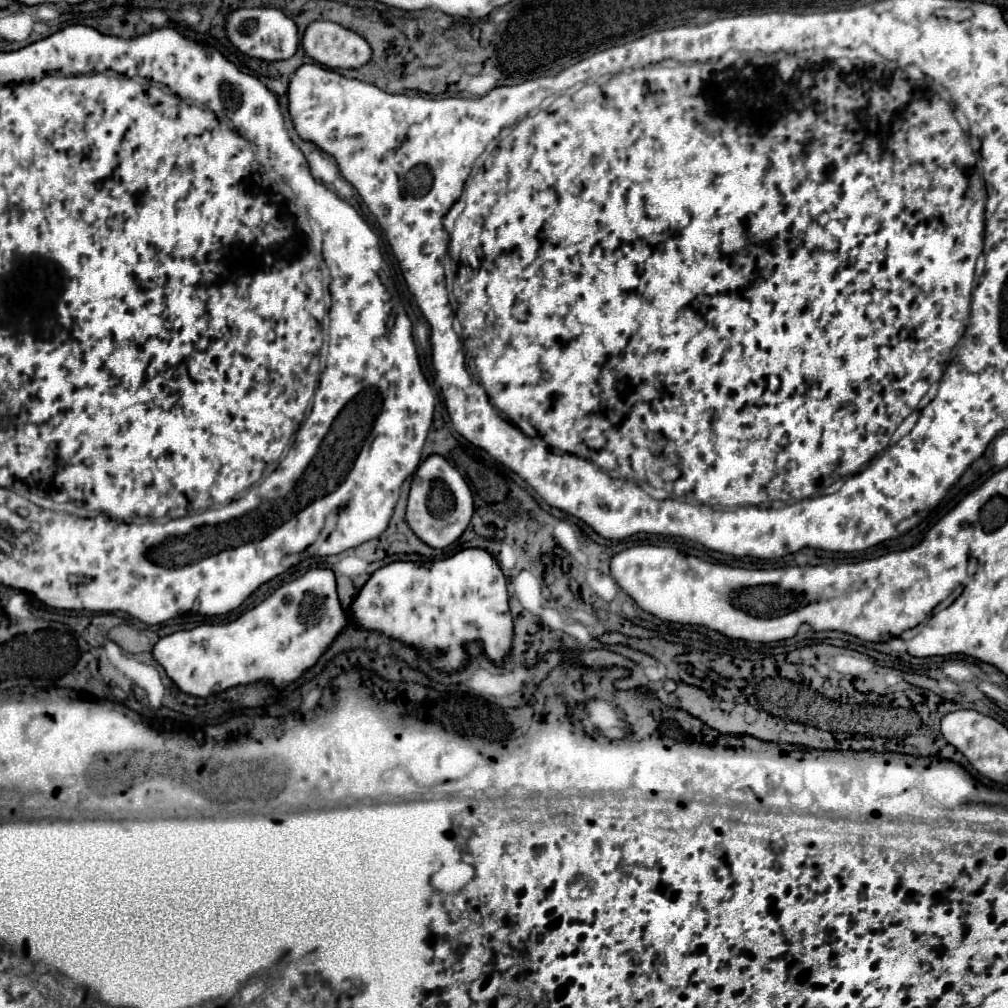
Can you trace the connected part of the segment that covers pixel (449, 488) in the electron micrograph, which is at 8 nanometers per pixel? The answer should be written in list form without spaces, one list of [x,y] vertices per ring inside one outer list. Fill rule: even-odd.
[[[430,455],[426,461],[422,461],[420,463],[420,467],[416,469],[416,473],[414,473],[414,479],[412,479],[412,487],[410,487],[410,497],[408,497],[408,507],[406,507],[406,521],[408,521],[408,525],[410,525],[410,529],[412,531],[416,531],[416,535],[426,543],[426,545],[430,545],[430,547],[448,547],[448,545],[452,545],[464,531],[466,531],[466,527],[468,527],[468,523],[470,523],[470,519],[472,519],[472,513],[474,513],[474,499],[472,499],[472,491],[470,491],[470,487],[468,487],[468,483],[464,479],[463,475],[458,471],[458,469],[454,466],[454,464],[450,461],[446,461],[444,457],[440,457],[440,455]],[[410,507],[420,507],[420,511],[424,513],[424,511],[428,511],[428,513],[432,513],[430,515],[430,519],[428,521],[408,521],[408,511],[410,511]]]

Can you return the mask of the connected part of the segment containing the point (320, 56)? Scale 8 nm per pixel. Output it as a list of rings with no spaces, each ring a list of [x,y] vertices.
[[[312,21],[304,31],[302,45],[308,57],[330,69],[362,67],[372,56],[362,36],[332,21]]]

